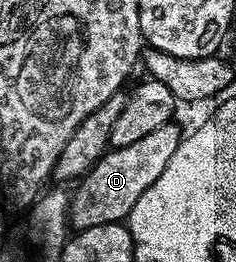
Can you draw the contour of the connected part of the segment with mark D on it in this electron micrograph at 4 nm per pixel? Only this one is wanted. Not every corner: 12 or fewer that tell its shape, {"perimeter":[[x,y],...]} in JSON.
{"perimeter":[[176,121],[114,146],[80,179],[69,221],[80,232],[124,223],[159,180]]}

